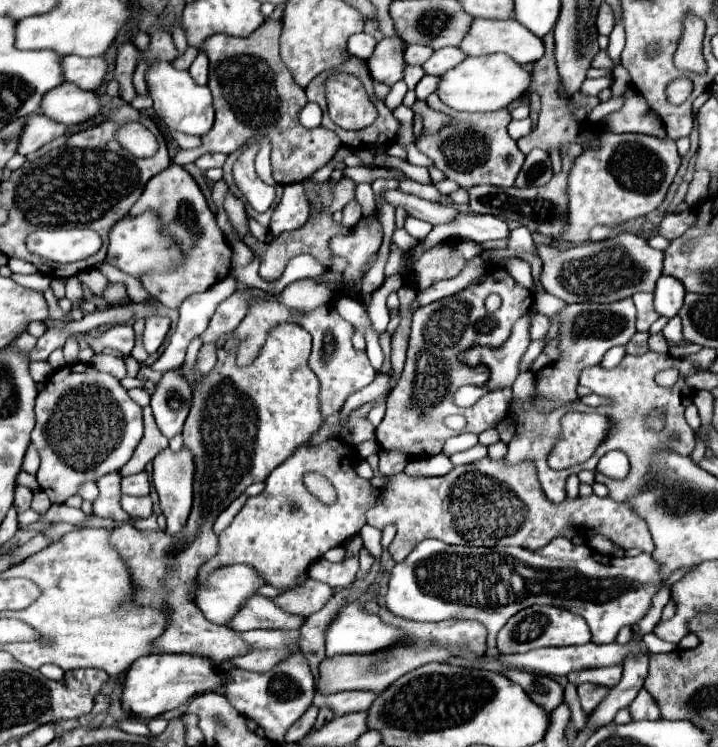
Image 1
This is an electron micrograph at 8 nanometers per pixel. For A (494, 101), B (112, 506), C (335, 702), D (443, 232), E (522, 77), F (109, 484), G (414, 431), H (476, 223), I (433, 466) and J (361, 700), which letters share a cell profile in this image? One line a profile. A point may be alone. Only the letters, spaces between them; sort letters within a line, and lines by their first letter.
A E
B F
C J
D H
G
I

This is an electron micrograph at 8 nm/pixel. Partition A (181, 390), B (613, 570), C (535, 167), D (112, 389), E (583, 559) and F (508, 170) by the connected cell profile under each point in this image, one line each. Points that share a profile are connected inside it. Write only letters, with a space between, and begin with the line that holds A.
A
B E
C
D
F

